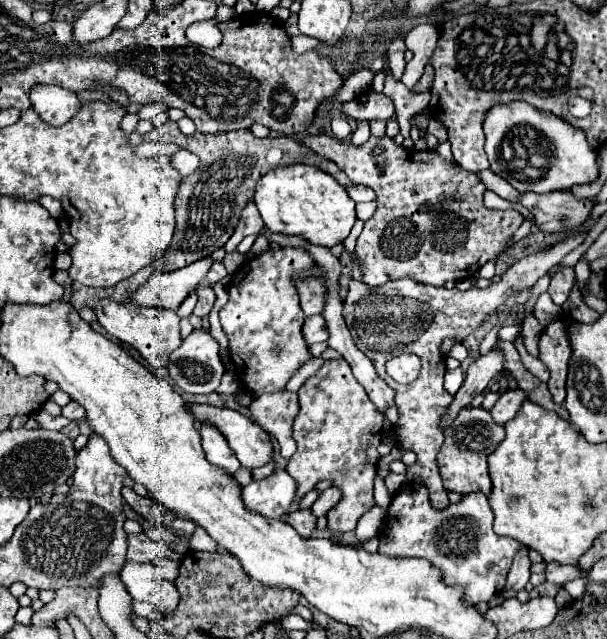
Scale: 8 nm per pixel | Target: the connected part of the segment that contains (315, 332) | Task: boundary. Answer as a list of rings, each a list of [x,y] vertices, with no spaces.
[[[312,315],[312,317],[306,317],[306,323],[304,323],[304,337],[306,337],[306,343],[312,345],[312,343],[318,343],[318,341],[326,341],[328,339],[328,329],[326,329],[326,323],[324,323],[324,315]]]

